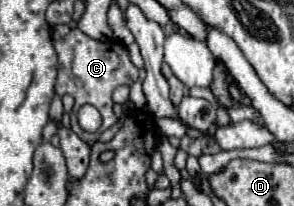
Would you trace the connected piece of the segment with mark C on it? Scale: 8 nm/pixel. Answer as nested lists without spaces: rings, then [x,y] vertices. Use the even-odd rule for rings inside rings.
[[[79,28],[71,30],[65,38],[55,40],[55,52],[59,56],[59,76],[57,76],[55,92],[57,92],[57,96],[69,94],[69,96],[75,98],[75,106],[71,110],[71,128],[73,128],[73,132],[81,140],[95,142],[107,128],[111,128],[111,126],[117,124],[117,118],[113,114],[113,100],[111,100],[113,90],[117,86],[121,86],[121,84],[131,86],[137,80],[139,70],[129,60],[129,54],[127,54],[127,48],[125,46],[121,46],[119,42],[113,42],[113,40],[107,40],[107,42],[93,40],[87,34],[83,34]],[[85,104],[95,106],[99,110],[99,114],[103,116],[101,128],[97,132],[93,132],[93,134],[91,132],[85,132],[79,126],[79,122],[77,122],[77,112]]]

